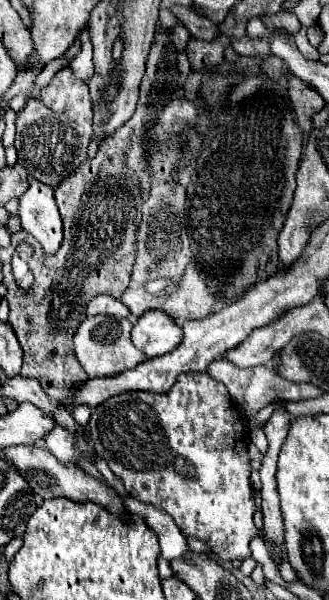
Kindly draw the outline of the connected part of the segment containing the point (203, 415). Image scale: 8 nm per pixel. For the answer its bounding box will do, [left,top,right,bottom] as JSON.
[89,373,261,563]

